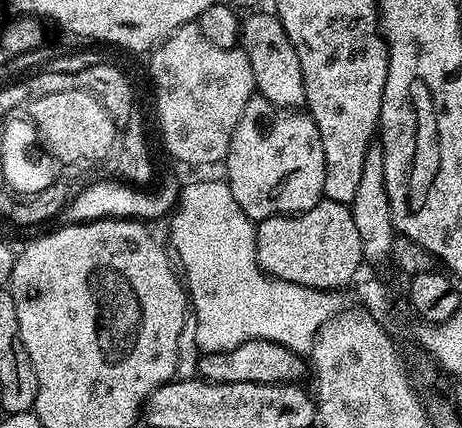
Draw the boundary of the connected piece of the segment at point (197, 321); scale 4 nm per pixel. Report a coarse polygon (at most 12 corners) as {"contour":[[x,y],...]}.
{"contour":[[229,182],[168,219],[199,352],[309,356],[341,294],[270,278]]}

